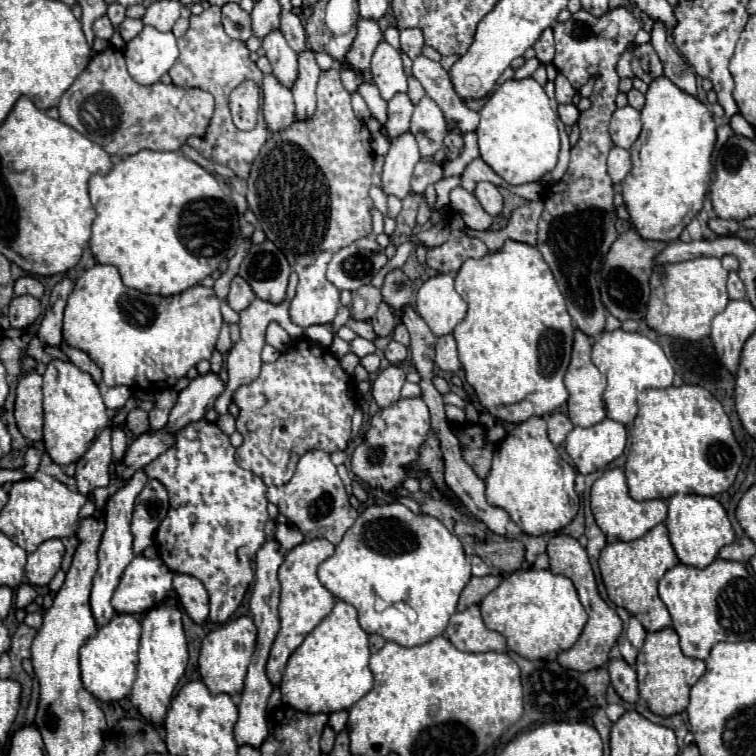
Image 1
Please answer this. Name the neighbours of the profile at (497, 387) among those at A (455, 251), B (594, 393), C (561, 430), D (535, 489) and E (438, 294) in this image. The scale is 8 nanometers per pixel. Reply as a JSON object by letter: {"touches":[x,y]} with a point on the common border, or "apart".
{"A":{"touches":[469,258]},"B":{"touches":[567,368]},"C":{"touches":[552,411]},"D":{"touches":[529,418]},"E":{"touches":[463,301]}}

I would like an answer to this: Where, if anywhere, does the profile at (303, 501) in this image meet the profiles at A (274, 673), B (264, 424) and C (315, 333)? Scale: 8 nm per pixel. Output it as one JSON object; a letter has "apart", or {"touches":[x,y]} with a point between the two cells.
{"A":{"touches":[321,537]},"B":{"touches":[297,466]},"C":"apart"}

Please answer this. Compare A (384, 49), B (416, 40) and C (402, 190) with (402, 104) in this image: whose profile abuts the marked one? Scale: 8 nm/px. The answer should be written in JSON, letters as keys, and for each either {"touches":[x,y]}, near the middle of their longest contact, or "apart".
{"A":{"touches":[396,95]},"B":"apart","C":{"touches":[399,135]}}

